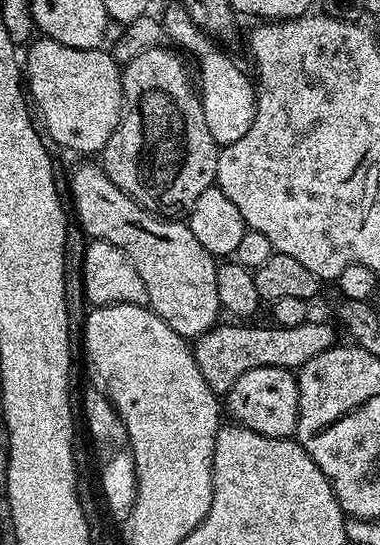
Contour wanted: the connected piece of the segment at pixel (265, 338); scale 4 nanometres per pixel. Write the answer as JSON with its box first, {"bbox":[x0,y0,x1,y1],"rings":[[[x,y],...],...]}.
{"bbox":[192,321,338,393],"rings":[[[236,321],[228,322],[232,323],[222,324],[223,322],[221,322],[219,325],[212,326],[209,331],[195,340],[192,347],[192,355],[196,359],[198,373],[202,373],[202,378],[205,379],[206,385],[210,385],[210,389],[217,393],[226,393],[234,385],[234,381],[238,381],[238,377],[242,377],[242,373],[250,373],[250,369],[258,369],[259,367],[299,369],[303,367],[306,361],[318,357],[318,353],[337,346],[338,343],[336,331],[328,323],[307,321],[300,323],[296,327],[281,327],[279,325],[248,327],[252,325],[241,325]]]}

